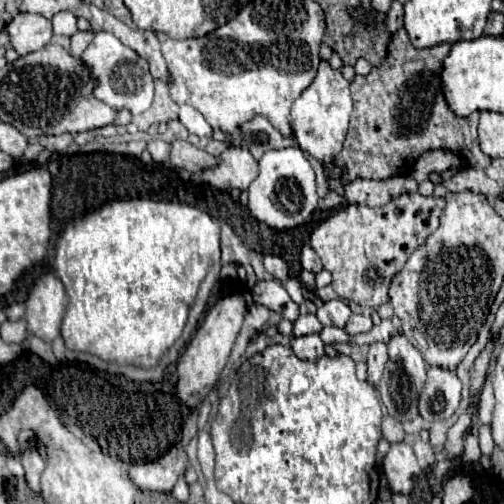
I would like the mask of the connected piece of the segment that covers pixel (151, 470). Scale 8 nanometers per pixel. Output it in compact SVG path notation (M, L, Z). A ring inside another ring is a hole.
M174 446L164 456L160 456L156 462L136 464L128 476L140 490L150 492L170 492L180 476L184 476L184 470L188 466L188 456L184 448Z

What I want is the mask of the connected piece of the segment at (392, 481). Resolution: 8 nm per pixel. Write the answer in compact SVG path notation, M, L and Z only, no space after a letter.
M406 442L392 444L390 452L384 456L382 466L392 492L410 494L414 490L416 478L420 476L420 466L412 446L408 446Z

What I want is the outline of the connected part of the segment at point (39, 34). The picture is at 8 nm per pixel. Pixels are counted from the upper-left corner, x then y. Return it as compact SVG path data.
M18 14L8 26L10 42L20 56L26 56L42 46L46 46L52 38L52 22L38 14Z

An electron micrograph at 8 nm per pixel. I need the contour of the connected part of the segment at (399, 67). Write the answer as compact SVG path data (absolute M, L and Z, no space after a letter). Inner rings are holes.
M404 28L392 34L388 44L388 58L382 66L374 66L368 76L356 76L350 84L354 110L350 130L344 140L336 164L344 166L348 174L344 184L356 178L386 180L410 170L412 162L430 150L446 148L462 156L472 168L488 168L490 156L478 146L476 126L478 114L468 118L456 116L446 104L442 92L442 60L448 56L452 44L416 50Z

